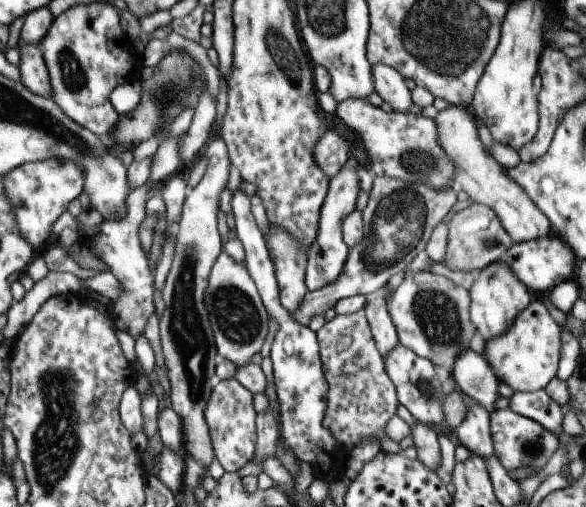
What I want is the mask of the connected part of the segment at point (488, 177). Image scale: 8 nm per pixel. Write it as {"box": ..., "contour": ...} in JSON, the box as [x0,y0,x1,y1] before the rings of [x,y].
{"box":[432,105,552,243],"contour":[[[447,105],[432,118],[432,121],[436,128],[437,142],[453,165],[452,180],[457,189],[463,190],[473,203],[488,206],[497,215],[503,230],[506,230],[513,243],[522,243],[550,235],[552,230],[548,218],[484,149],[476,131],[478,119],[469,109]]]}

